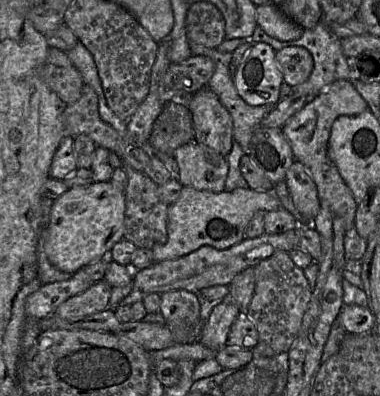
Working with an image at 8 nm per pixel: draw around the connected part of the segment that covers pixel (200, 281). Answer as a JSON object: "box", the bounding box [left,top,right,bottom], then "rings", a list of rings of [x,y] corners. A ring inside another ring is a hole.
{"box":[120,230,298,306],"rings":[[[294,230],[283,234],[266,234],[253,238],[245,238],[242,242],[224,250],[211,246],[202,246],[198,250],[173,260],[153,263],[149,268],[135,271],[133,288],[120,302],[120,306],[132,305],[151,294],[162,294],[175,290],[187,290],[198,293],[204,288],[216,285],[230,285],[237,274],[243,270],[255,267],[262,260],[272,256],[277,251],[289,252],[298,249],[298,234]]]}

